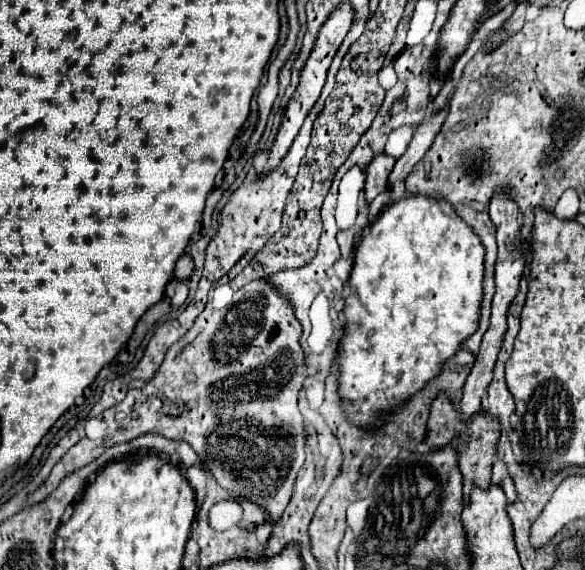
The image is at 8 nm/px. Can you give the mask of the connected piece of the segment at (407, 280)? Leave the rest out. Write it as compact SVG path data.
M413 195L413 197L405 197L395 201L393 205L387 205L379 217L375 219L371 233L361 241L361 245L357 247L357 255L355 255L355 263L353 263L353 273L351 273L351 281L345 293L345 333L341 337L341 377L339 377L339 393L341 397L345 397L345 411L349 415L349 421L353 425L359 427L379 427L381 419L375 415L381 413L389 413L395 405L401 405L405 399L409 399L413 393L417 393L429 379L433 379L443 361L447 361L451 355L457 353L459 343L463 339L467 339L475 329L477 329L477 317L479 317L479 301L483 295L483 273L485 273L485 249L481 247L481 239L477 237L477 233L473 233L469 229L469 225L465 225L465 221L461 221L461 217L457 215L457 211L453 209L453 205L447 199L441 197L429 197L429 195Z

